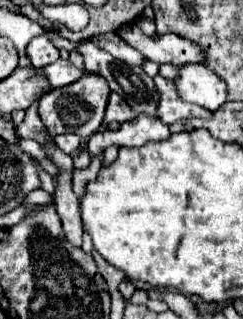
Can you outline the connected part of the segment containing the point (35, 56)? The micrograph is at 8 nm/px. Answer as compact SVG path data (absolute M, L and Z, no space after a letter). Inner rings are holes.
M37 36L29 42L27 56L29 56L31 64L37 66L37 70L39 70L39 68L55 62L59 58L59 50L51 44L51 40L47 36Z

